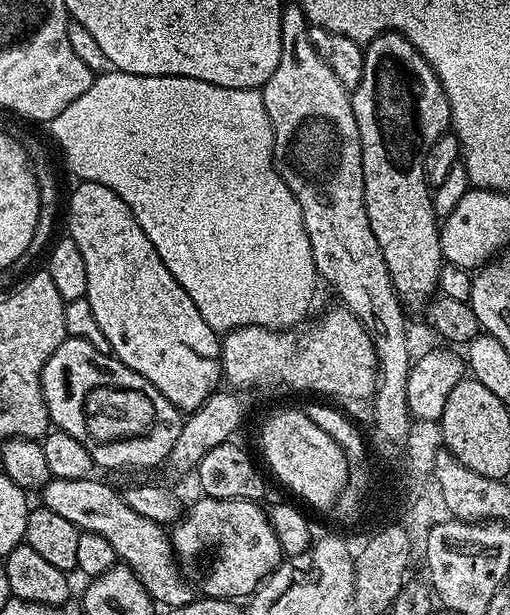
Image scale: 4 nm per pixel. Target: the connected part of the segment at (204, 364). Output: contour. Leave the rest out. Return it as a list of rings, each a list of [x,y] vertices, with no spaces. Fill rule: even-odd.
[[[80,181],[77,189],[68,197],[67,236],[78,243],[82,259],[86,262],[86,291],[90,307],[94,307],[94,319],[102,327],[110,343],[112,353],[123,365],[130,367],[142,379],[154,383],[166,399],[181,411],[197,409],[206,398],[217,392],[222,381],[220,367],[221,338],[202,319],[194,299],[182,291],[178,279],[170,275],[166,263],[154,251],[154,243],[146,239],[146,231],[138,227],[138,219],[130,211],[128,204],[110,187],[102,187],[97,181]]]

